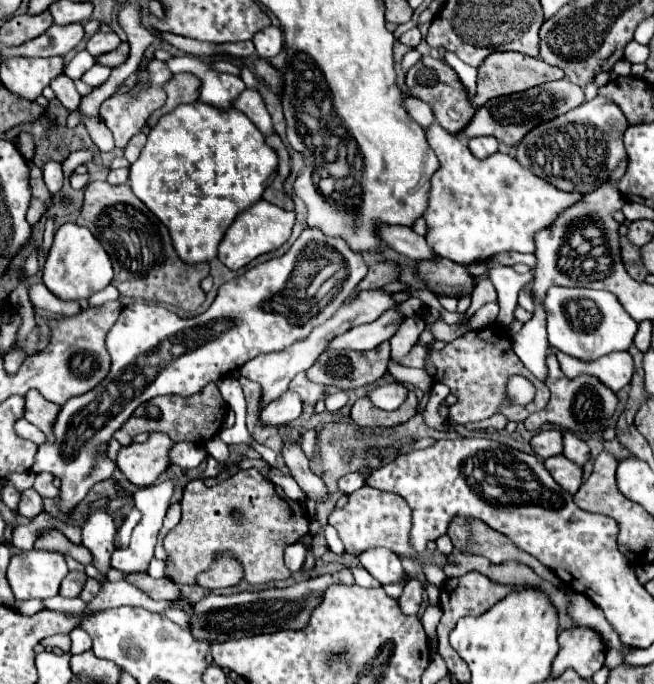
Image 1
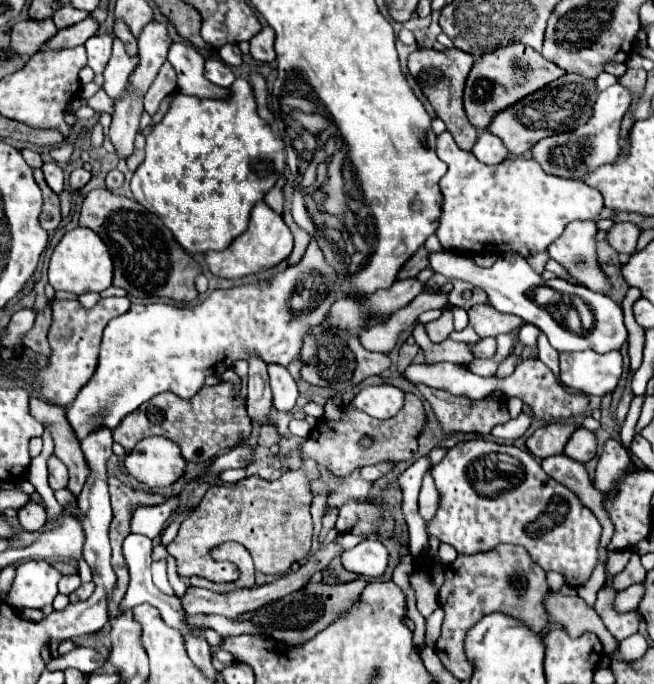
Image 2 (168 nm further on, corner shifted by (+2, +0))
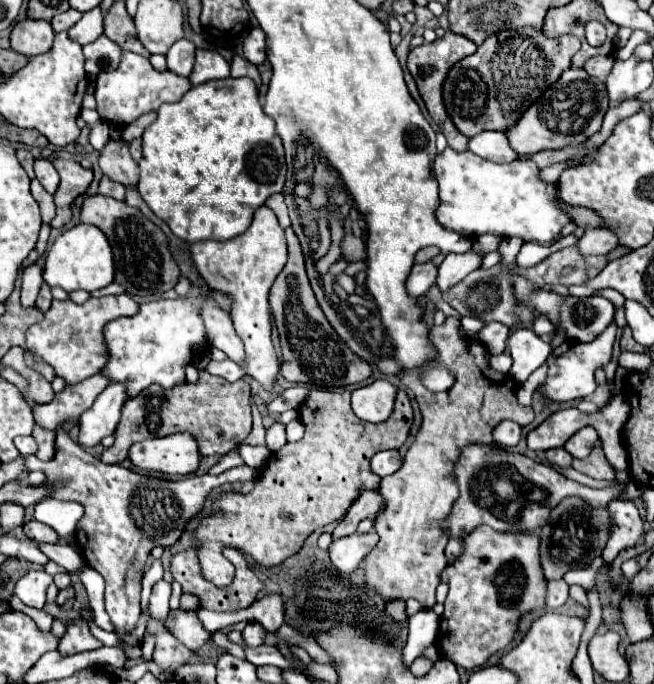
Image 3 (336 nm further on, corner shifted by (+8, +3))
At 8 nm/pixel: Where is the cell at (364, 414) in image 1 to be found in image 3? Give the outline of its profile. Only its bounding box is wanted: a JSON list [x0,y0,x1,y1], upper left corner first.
[172,390,414,612]

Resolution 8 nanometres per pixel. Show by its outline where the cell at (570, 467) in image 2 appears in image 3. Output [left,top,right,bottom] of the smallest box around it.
[546,448,572,468]

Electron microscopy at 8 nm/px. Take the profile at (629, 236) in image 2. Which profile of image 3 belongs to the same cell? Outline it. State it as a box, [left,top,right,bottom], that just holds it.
[578,228,618,256]

